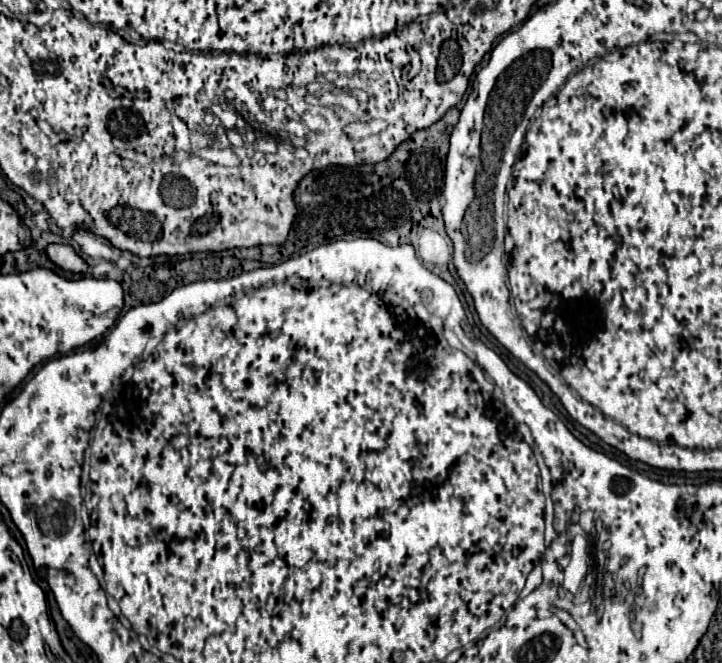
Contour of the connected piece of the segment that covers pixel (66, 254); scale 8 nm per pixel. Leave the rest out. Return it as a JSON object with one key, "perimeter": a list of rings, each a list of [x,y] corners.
{"perimeter":[[[49,244],[45,253],[48,260],[54,262],[64,272],[72,272],[72,274],[88,274],[90,272],[90,266],[86,264],[86,260],[80,254],[76,254],[74,248],[68,244]]]}

